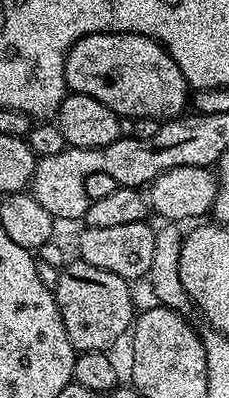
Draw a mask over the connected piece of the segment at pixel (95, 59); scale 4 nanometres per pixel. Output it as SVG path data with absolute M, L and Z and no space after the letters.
M96 33L79 39L65 57L65 83L72 92L86 93L91 95L91 99L99 99L99 103L111 107L118 117L133 117L154 123L182 116L191 101L189 84L183 79L183 71L179 71L175 59L171 59L169 52L155 39L134 33Z

